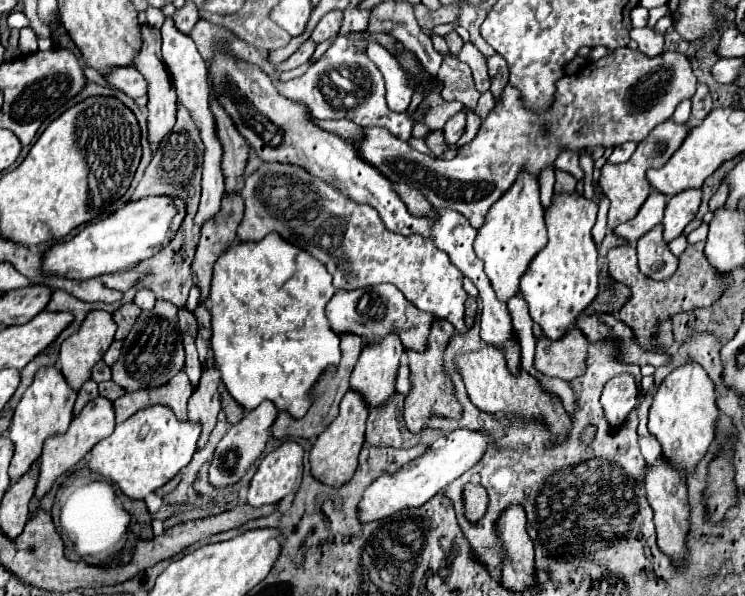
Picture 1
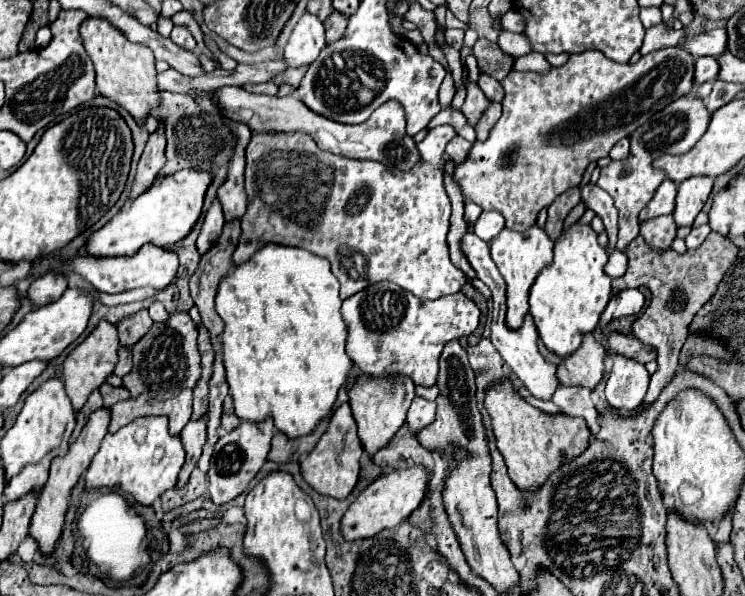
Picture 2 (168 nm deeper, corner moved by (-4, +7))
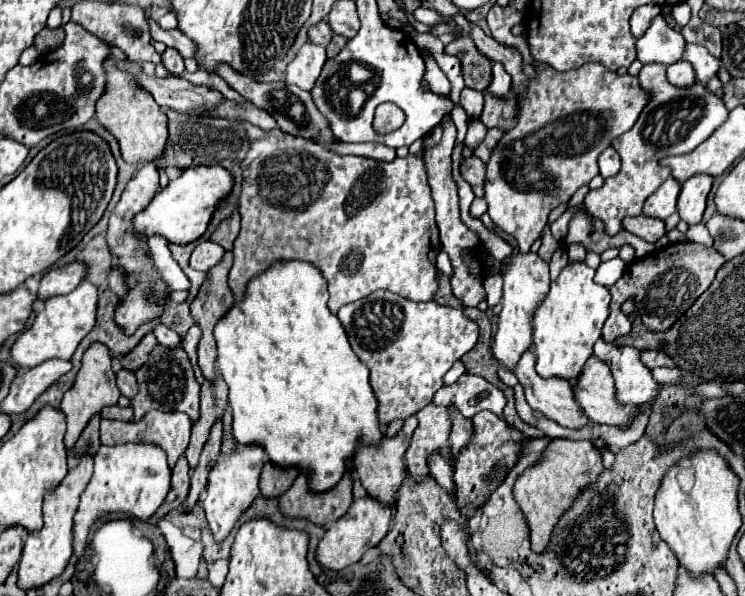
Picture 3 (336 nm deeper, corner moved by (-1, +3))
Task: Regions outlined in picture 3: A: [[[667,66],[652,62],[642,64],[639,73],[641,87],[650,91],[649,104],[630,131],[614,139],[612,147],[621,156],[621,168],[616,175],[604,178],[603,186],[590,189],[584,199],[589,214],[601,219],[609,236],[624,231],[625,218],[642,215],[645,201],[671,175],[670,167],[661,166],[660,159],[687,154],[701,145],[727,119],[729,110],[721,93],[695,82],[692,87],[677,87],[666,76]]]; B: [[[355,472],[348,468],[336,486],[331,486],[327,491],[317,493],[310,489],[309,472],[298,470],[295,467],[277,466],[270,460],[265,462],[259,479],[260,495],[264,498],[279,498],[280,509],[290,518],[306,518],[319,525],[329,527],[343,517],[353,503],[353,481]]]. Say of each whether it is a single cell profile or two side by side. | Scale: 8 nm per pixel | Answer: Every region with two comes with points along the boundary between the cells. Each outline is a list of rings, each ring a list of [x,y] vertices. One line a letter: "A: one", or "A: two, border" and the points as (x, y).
A: one
B: two, border (301, 471), (290, 485), (279, 498)

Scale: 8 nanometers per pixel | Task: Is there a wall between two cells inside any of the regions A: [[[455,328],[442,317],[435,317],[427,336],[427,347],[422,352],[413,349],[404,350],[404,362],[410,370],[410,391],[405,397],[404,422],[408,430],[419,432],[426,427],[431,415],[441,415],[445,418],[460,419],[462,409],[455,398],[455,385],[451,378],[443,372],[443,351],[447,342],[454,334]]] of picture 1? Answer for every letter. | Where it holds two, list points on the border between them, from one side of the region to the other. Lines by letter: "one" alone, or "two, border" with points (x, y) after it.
A: one

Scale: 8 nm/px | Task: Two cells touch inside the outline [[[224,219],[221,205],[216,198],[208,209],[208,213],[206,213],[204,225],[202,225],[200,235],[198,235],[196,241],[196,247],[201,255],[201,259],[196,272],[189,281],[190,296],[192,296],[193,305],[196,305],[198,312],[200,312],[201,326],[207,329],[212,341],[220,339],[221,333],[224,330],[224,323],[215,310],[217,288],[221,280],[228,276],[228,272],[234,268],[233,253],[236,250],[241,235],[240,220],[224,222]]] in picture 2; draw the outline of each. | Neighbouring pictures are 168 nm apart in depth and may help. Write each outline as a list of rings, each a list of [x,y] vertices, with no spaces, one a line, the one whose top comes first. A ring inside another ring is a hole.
[[[216,198],[208,209],[208,213],[206,213],[204,225],[202,225],[200,235],[198,235],[196,241],[197,250],[201,256],[208,253],[208,250],[210,250],[213,245],[216,245],[224,228],[224,219],[221,205]]]
[[[229,220],[229,222],[225,222],[216,245],[213,245],[212,248],[208,250],[208,253],[201,256],[196,272],[189,281],[190,296],[192,296],[193,305],[196,305],[198,312],[200,312],[201,326],[207,329],[212,341],[220,339],[221,333],[223,333],[224,330],[224,323],[215,310],[215,298],[221,280],[224,279],[225,276],[228,276],[228,272],[234,268],[233,253],[236,250],[237,243],[239,243],[240,235],[240,220]]]

